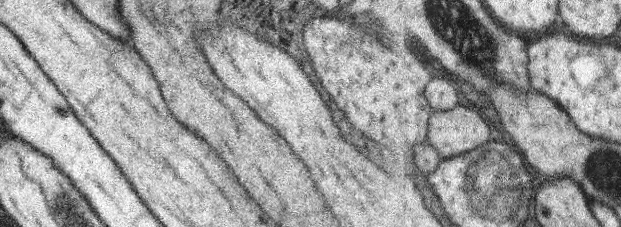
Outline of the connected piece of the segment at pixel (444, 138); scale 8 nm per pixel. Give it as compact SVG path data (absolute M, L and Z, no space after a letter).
M461 106L447 112L437 112L431 122L429 141L447 157L475 150L493 138L489 122L473 108Z

